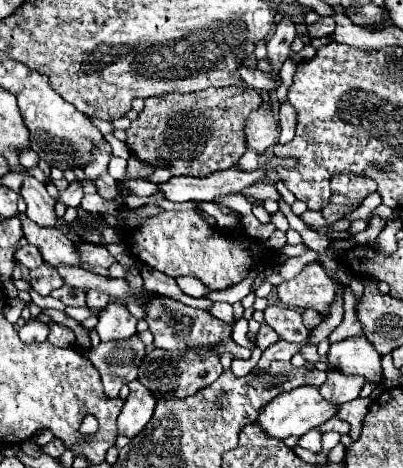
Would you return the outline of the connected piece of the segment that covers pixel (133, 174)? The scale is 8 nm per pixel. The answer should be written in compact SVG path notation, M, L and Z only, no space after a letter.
M134 154L128 158L128 166L126 166L126 180L146 180L150 174L154 174L158 166L152 166L148 162L140 162Z

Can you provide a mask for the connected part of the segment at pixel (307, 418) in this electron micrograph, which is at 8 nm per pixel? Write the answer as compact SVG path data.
M300 386L300 388L282 392L276 398L272 398L272 402L268 402L268 406L264 406L264 410L260 410L260 418L256 418L256 422L270 438L284 440L288 436L302 436L308 430L320 426L322 422L332 418L336 414L336 410L338 410L338 406L324 400L316 386Z

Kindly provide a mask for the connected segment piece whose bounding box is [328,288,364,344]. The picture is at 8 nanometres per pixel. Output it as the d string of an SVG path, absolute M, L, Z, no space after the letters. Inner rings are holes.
M346 288L346 292L344 292L344 320L336 330L330 332L328 340L330 340L330 344L334 344L334 342L354 338L354 336L364 336L364 328L360 326L360 320L356 320L356 298L350 292L350 288Z

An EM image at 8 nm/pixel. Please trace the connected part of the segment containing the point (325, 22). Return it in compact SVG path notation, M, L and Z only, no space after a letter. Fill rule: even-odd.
M320 16L314 26L308 28L308 38L320 38L320 36L330 36L336 28L334 16Z

